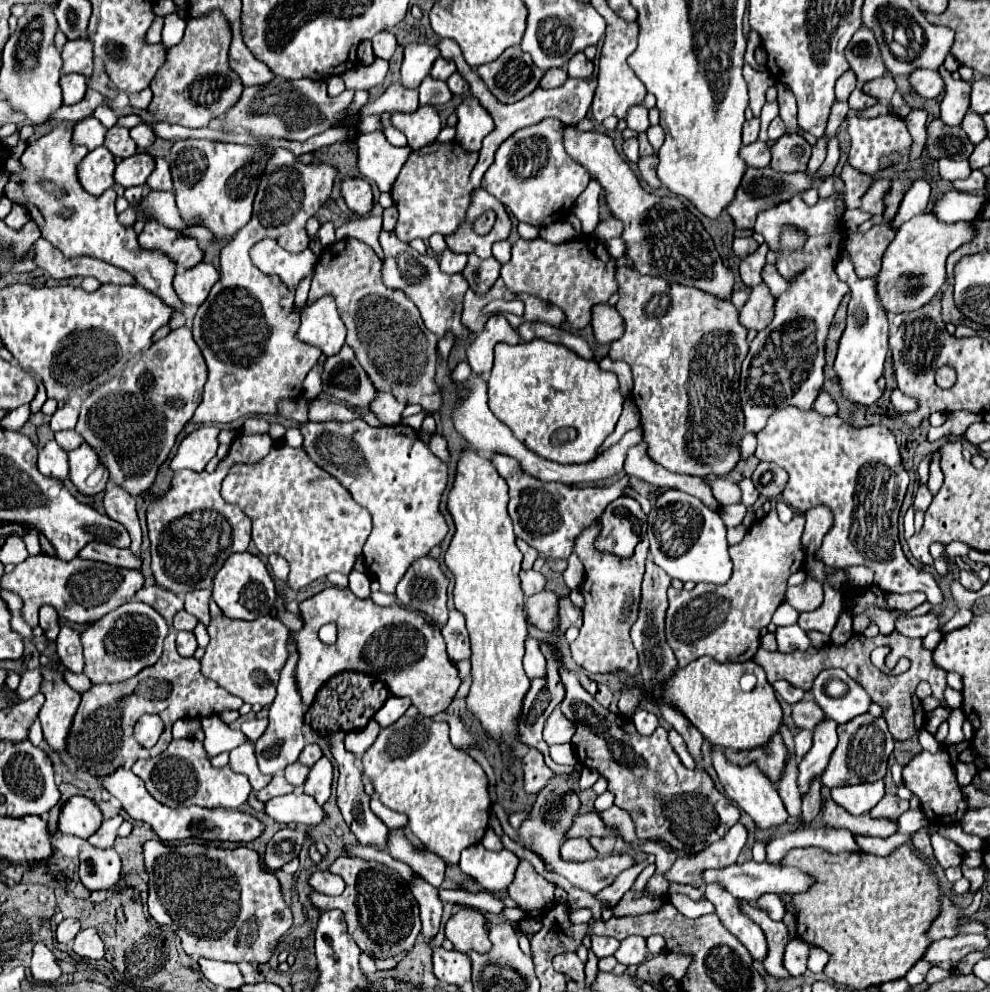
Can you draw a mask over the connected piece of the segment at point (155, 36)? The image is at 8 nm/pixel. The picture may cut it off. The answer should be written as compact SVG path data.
M156 17L146 33L146 43L160 43L160 31L162 31L162 17Z

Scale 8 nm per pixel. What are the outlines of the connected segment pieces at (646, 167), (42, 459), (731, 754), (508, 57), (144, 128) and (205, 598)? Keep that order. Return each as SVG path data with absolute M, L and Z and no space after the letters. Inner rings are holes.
M652 155L652 157L642 157L638 161L638 167L640 167L640 173L644 177L644 181L652 187L652 189L660 189L662 183L658 181L658 175L656 175L656 165L658 165L658 157Z
M56 441L46 443L44 449L38 453L38 469L46 477L66 479L68 473L70 473L68 453Z
M774 733L774 737L770 737L770 745L766 745L766 749L744 749L744 751L734 751L734 749L724 749L726 757L736 763L736 765L748 765L750 761L758 763L758 767L762 767L762 771L776 783L780 779L780 773L786 765L786 745L782 741L780 733Z
M520 47L506 49L496 61L480 65L476 71L500 103L520 101L530 95L542 79L542 69L538 69Z
M140 123L140 125L132 127L132 129L130 129L130 135L132 135L132 139L136 141L136 145L138 145L140 151L142 151L142 149L148 149L148 147L154 143L154 139L156 139L152 127L146 125L146 123Z
M204 589L204 591L190 591L184 601L186 601L186 611L194 617L198 617L200 621L207 627L210 623L210 611L208 611L208 603L210 603L210 595L212 591L210 589Z

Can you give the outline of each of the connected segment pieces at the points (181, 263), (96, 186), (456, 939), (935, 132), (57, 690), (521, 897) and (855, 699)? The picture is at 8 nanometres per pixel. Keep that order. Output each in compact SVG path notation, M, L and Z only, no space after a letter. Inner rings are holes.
M146 221L144 231L138 235L138 241L144 249L158 249L170 255L178 267L190 269L204 259L202 249L196 239L184 237L180 231L170 229L166 225L158 225L158 221Z
M106 147L90 151L78 165L78 181L90 195L100 195L114 185L114 155Z
M464 907L450 917L448 923L444 925L444 933L446 939L452 941L454 949L462 953L470 951L486 953L492 947L486 933L486 919L476 909L470 907Z
M934 119L928 125L926 149L932 159L968 159L974 151L974 145L970 143L962 127L950 127L942 119Z
M50 655L50 663L42 667L42 685L40 693L44 693L46 701L40 709L40 723L44 731L44 739L58 753L66 747L66 735L72 723L72 717L80 703L80 693L70 689L64 681L64 671L58 669L60 657Z
M520 863L516 869L516 877L508 887L508 895L524 909L544 907L546 901L554 899L554 883L544 879L534 871L530 863Z
M826 669L822 671L816 681L814 687L810 691L814 695L814 701L824 709L828 719L834 719L836 723L848 723L858 715L868 713L872 699L870 695L862 689L862 685L858 685L854 679L850 679L846 675L846 671L838 671L838 669ZM832 681L842 681L842 695L840 697L832 697L828 693L828 685Z

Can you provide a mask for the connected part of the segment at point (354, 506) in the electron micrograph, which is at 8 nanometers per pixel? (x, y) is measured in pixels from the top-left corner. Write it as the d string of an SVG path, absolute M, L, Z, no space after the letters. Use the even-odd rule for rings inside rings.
M276 445L270 455L256 465L234 465L222 483L222 497L226 497L228 503L236 503L252 519L252 541L262 555L278 553L290 563L288 585L294 591L300 591L332 571L348 575L372 531L370 513L362 509L330 473L312 463L304 449L288 445Z

